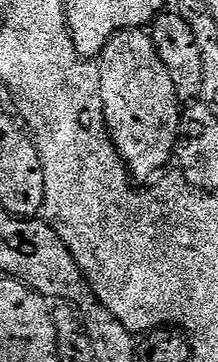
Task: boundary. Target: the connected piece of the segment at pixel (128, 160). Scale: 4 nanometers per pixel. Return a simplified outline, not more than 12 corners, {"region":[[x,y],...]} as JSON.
{"region":[[144,29],[98,64],[104,122],[151,182],[176,152],[182,102]]}

